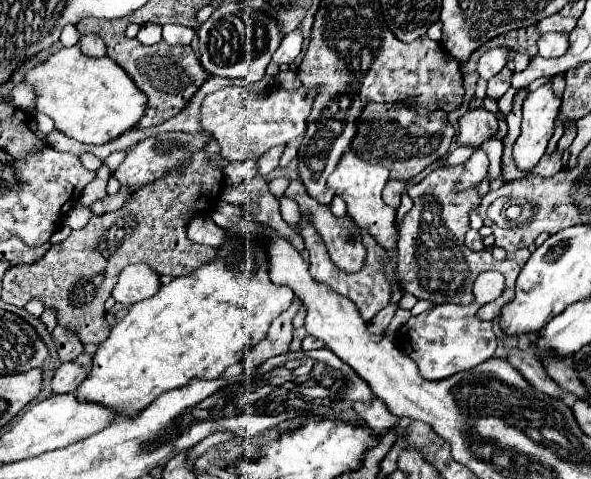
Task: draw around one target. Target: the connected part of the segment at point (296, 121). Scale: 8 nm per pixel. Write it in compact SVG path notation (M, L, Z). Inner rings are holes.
M227 86L219 92L209 94L203 100L201 106L201 126L209 132L213 132L215 140L221 146L221 158L225 162L237 162L237 160L259 160L269 148L279 144L289 144L293 138L301 136L307 126L307 118L313 104L313 90L305 90L303 86L297 90L285 90L285 88L265 88L265 90L251 90L247 86Z

